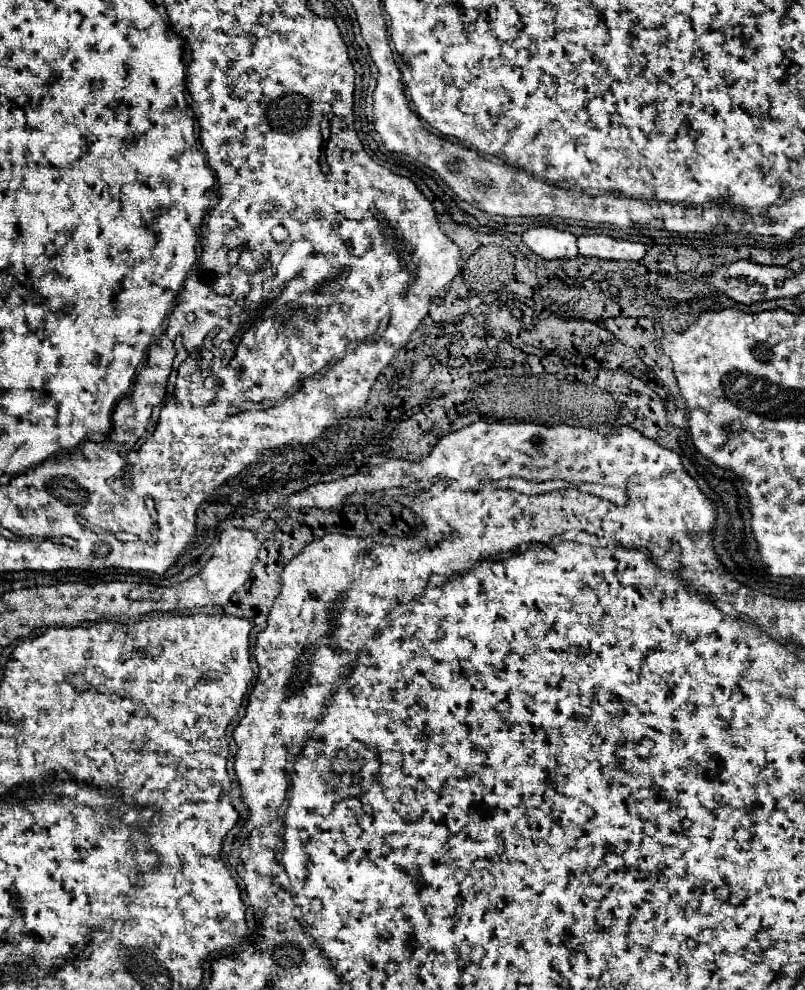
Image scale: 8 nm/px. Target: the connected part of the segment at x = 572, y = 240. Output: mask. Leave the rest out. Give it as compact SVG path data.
M536 226L522 234L524 244L544 260L574 258L578 254L576 236L550 226Z

